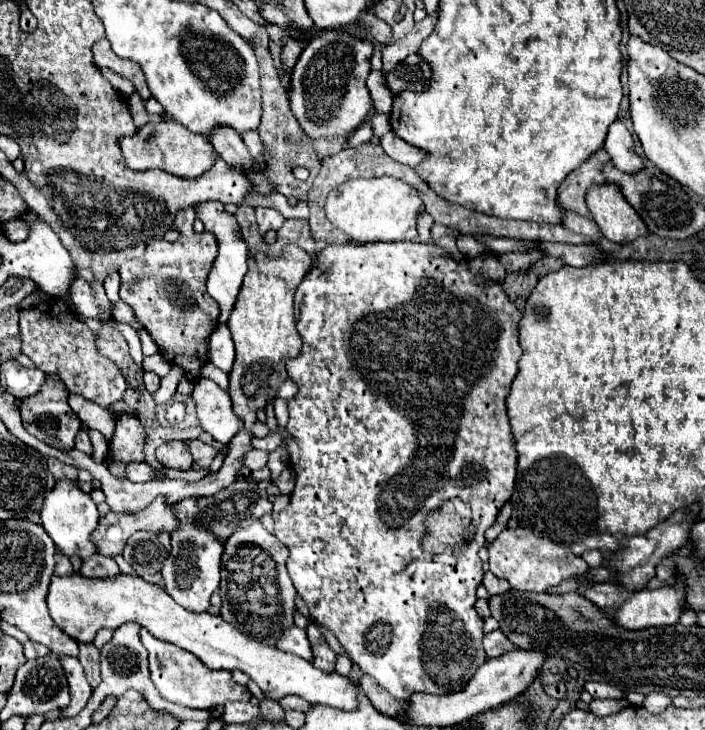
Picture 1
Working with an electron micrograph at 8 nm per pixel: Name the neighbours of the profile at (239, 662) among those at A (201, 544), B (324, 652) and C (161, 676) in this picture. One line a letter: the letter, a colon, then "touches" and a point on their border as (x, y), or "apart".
A: touches (181, 604)
B: touches (321, 668)
C: touches (185, 650)

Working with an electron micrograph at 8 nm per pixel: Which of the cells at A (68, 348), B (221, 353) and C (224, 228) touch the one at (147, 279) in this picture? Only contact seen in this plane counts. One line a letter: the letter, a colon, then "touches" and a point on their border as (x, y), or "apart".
A: apart
B: touches (208, 340)
C: touches (209, 273)

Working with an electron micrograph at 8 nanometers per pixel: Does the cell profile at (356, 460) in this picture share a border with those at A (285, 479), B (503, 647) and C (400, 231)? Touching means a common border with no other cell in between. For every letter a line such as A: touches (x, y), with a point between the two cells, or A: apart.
A: touches (294, 480)
B: touches (483, 647)
C: touches (382, 241)

